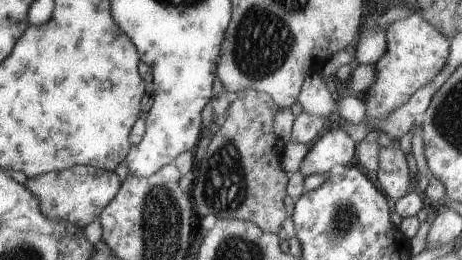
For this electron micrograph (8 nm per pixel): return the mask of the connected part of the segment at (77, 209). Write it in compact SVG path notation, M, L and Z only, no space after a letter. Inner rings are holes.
M73 166L60 172L49 172L36 178L28 178L23 185L27 191L38 197L42 214L48 219L68 221L84 229L98 218L103 208L114 199L120 190L121 182L115 172L91 166Z

